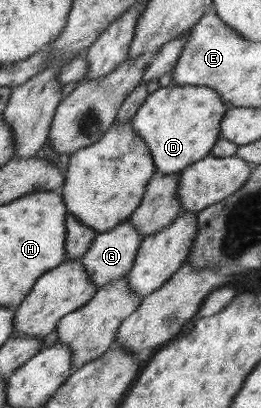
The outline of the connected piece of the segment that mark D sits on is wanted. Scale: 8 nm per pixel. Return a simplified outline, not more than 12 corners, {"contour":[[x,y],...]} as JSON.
{"contour":[[172,83],[130,123],[168,175],[212,153],[229,107]]}

